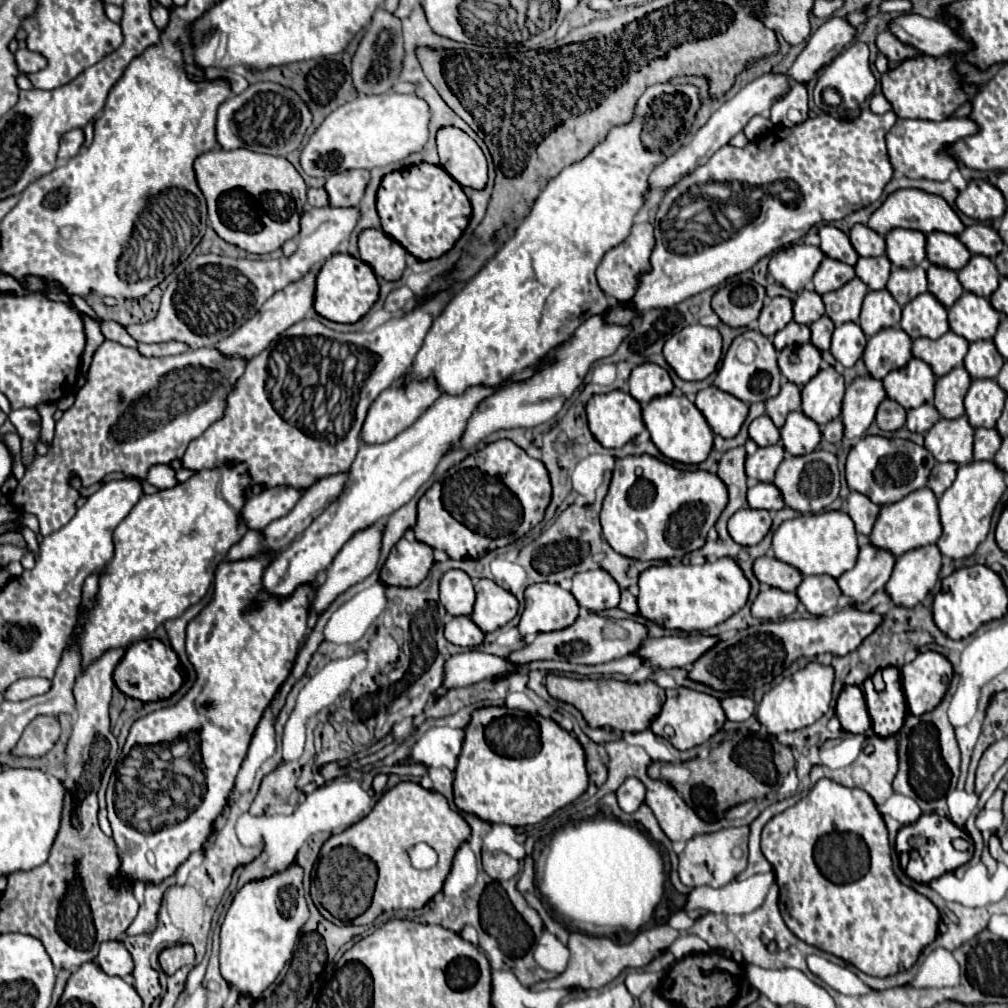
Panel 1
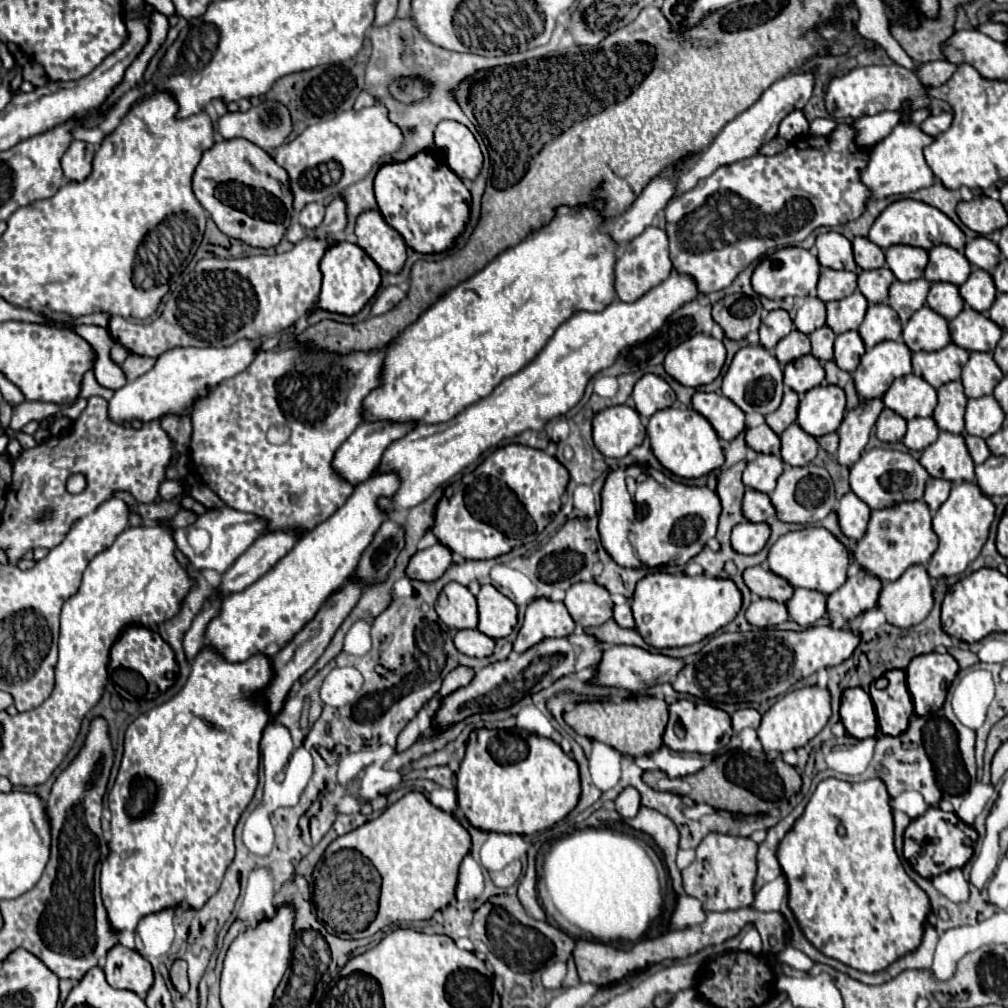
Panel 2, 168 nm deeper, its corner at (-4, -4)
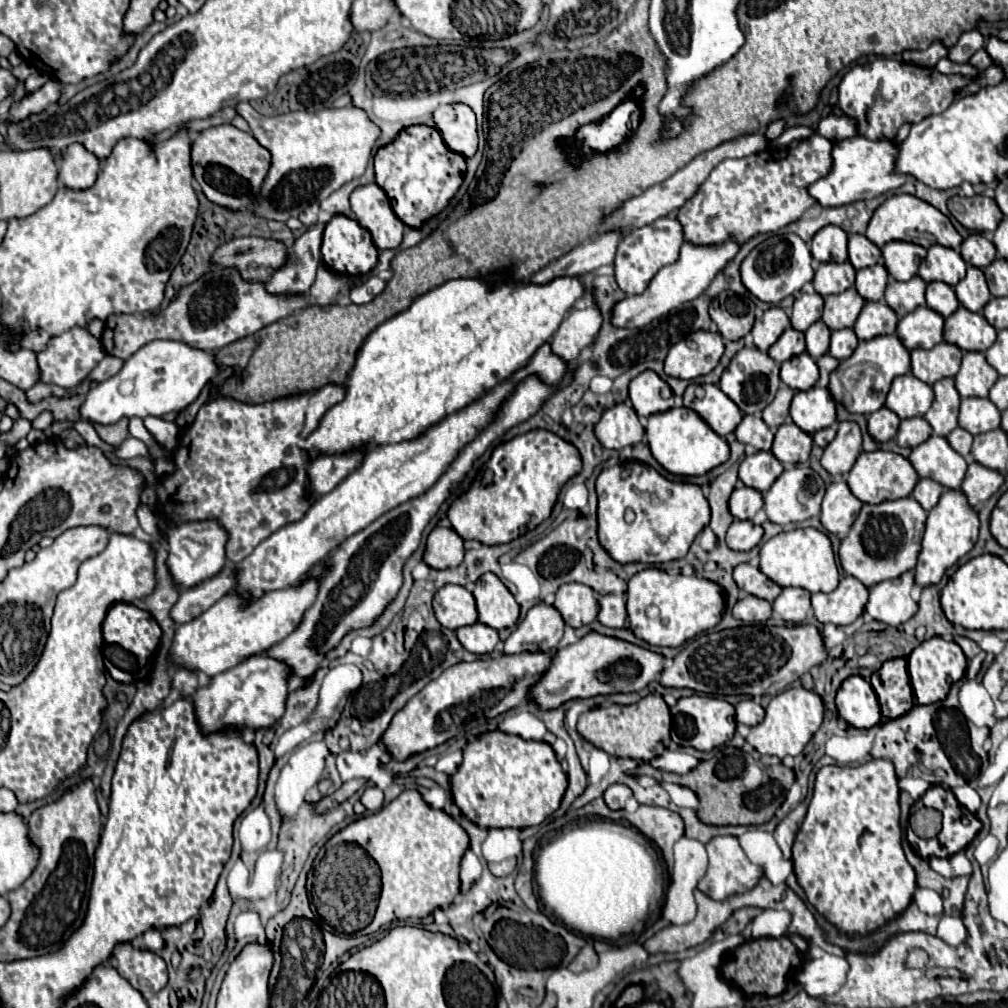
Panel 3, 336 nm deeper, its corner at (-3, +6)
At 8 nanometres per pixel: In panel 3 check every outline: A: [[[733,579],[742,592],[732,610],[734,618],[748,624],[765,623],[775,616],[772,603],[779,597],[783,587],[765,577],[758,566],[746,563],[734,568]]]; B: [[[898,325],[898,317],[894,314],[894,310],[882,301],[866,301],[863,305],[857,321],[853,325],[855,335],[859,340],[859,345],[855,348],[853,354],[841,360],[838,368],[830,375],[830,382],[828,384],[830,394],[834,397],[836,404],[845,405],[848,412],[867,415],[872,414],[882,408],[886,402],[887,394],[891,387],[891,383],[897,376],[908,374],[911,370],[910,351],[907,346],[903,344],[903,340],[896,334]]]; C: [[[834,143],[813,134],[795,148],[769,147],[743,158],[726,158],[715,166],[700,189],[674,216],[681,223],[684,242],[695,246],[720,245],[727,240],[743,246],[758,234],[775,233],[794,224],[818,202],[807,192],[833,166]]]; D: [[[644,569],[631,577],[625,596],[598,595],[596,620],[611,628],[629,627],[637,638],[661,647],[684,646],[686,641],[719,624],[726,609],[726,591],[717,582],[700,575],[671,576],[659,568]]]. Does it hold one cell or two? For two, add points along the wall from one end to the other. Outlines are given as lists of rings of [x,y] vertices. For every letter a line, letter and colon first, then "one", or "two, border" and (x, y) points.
A: two, border (742, 592), (762, 597), (771, 603)
B: two, border (895, 333), (875, 335), (869, 339), (859, 341)
C: one
D: two, border (625, 596), (626, 611), (628, 626)

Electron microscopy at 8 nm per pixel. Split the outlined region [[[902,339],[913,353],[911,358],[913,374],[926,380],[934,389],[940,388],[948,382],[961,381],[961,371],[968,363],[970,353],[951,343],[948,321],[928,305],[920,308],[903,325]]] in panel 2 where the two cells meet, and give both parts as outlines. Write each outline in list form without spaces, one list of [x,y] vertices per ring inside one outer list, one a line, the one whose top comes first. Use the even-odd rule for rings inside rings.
[[[924,305],[903,325],[902,339],[912,353],[937,352],[951,343],[948,321]]]
[[[953,343],[937,352],[916,352],[911,358],[913,374],[937,389],[948,382],[961,381],[961,371],[969,356],[969,352]]]

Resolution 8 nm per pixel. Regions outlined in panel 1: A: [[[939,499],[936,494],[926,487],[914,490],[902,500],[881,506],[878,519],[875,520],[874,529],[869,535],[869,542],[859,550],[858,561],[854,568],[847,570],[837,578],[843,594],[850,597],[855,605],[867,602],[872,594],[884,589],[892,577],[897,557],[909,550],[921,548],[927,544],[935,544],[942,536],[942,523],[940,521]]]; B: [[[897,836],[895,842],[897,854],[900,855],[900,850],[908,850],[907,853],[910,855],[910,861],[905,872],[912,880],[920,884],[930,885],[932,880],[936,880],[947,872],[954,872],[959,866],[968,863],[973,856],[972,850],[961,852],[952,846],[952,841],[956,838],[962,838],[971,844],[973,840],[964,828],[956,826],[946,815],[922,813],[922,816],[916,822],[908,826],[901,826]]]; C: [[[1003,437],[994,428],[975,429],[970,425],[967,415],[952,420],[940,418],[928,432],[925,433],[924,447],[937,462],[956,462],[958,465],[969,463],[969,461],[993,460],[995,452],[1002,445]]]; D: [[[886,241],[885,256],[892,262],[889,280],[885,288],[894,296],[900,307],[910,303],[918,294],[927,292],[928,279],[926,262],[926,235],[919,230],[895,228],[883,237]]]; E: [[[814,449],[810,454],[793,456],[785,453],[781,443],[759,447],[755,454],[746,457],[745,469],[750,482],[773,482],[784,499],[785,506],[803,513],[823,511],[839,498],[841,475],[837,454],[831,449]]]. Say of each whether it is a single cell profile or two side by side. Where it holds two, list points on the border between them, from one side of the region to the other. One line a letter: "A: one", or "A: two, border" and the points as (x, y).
A: two, border (869, 542), (879, 547), (884, 547), (896, 557)
B: one
C: two, border (975, 429), (972, 443), (973, 460)
D: two, border (893, 265), (902, 267), (923, 265)
E: two, border (785, 453), (777, 466), (773, 481)

